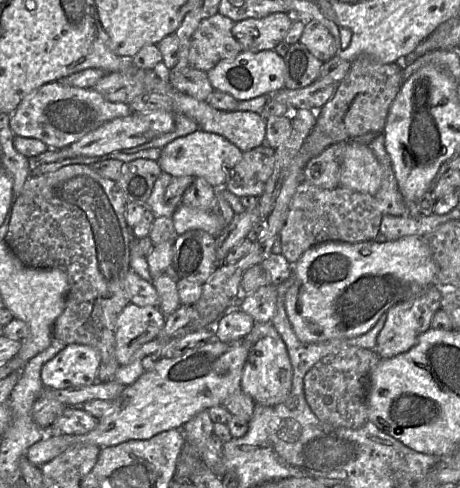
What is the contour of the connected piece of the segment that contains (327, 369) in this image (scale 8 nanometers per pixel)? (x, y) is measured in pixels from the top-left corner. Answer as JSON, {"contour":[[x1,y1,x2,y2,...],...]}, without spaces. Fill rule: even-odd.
{"contour":[[349,346,318,361,304,376,305,398,317,418,335,427,357,429,368,421,370,375,379,361,371,349]]}

